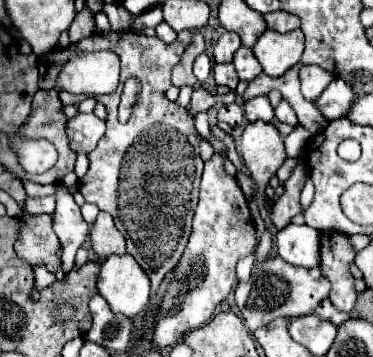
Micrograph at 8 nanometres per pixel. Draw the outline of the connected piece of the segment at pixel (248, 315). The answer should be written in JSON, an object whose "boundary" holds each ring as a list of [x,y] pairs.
{"boundary":[[[279,256],[269,258],[269,262],[259,264],[247,282],[241,282],[235,290],[235,300],[241,310],[241,316],[247,328],[253,332],[261,326],[267,326],[275,318],[295,318],[311,314],[321,300],[329,296],[331,282],[323,276],[319,268],[301,268],[285,262]]]}

